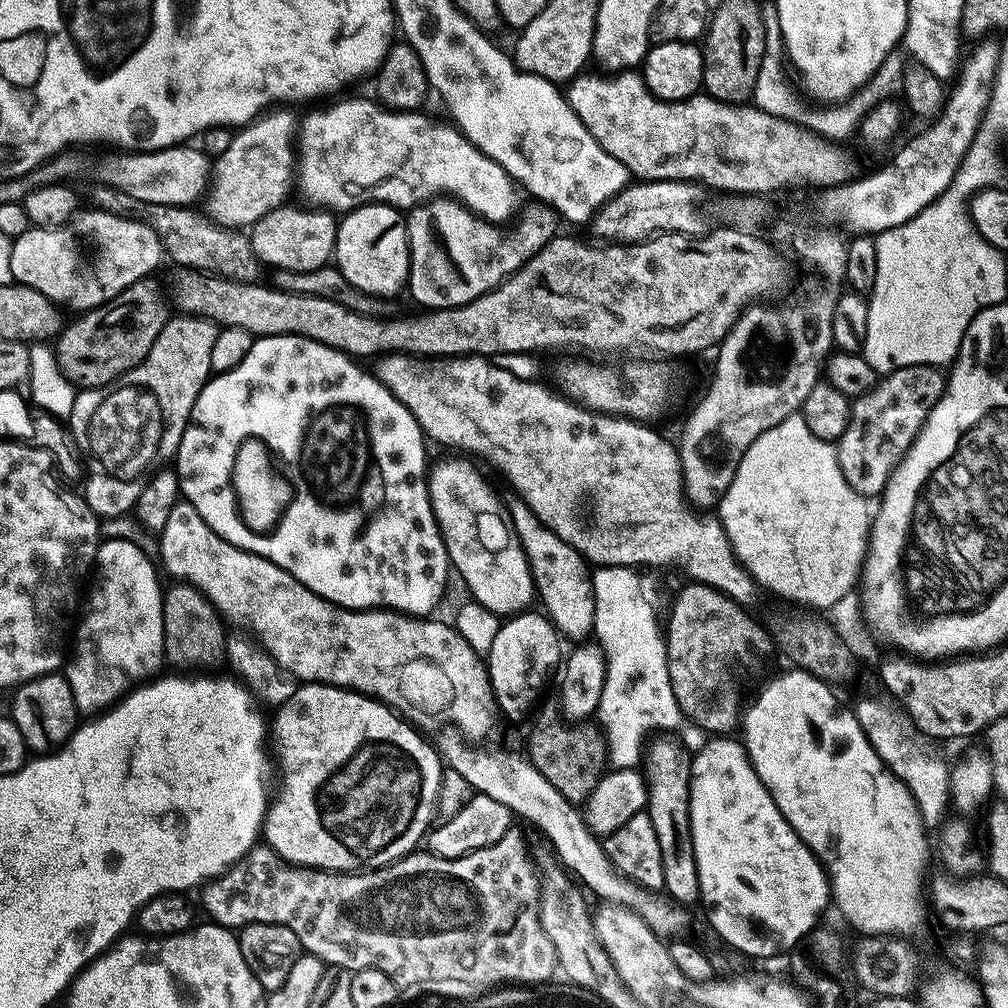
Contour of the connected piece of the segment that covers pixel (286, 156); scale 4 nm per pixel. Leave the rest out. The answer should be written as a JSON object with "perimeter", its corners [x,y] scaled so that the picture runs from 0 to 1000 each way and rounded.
{"perimeter":[[[270,109],[259,114],[248,123],[241,124],[236,133],[231,134],[228,141],[228,149],[224,153],[213,156],[208,167],[208,182],[204,187],[204,198],[206,217],[222,226],[242,228],[251,222],[255,222],[264,212],[279,205],[286,194],[288,183],[292,181],[292,140],[296,135],[296,127],[290,123],[290,115],[286,109]]]}

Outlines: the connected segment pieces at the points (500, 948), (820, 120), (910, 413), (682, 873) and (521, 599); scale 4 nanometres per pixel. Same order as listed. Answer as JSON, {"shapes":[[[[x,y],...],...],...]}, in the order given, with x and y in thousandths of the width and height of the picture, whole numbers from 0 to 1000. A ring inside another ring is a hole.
{"shapes":[[[[508,827],[497,833],[495,837],[487,837],[478,843],[470,843],[454,851],[438,851],[424,843],[410,843],[389,857],[352,865],[318,865],[316,861],[300,861],[286,857],[270,841],[253,839],[226,864],[205,874],[201,878],[200,886],[202,885],[202,901],[210,908],[207,910],[227,923],[237,923],[243,917],[256,915],[279,917],[292,923],[292,927],[296,927],[296,935],[305,947],[315,949],[316,952],[321,953],[322,957],[345,960],[349,965],[360,960],[374,960],[392,974],[394,981],[401,982],[401,980],[413,980],[416,976],[437,976],[439,972],[449,972],[450,975],[462,976],[461,978],[471,978],[487,973],[493,973],[497,978],[536,978],[547,973],[551,969],[548,967],[553,967],[554,957],[550,938],[541,927],[540,920],[536,918],[537,882],[537,870],[535,868],[532,870],[532,861],[528,858],[523,843],[520,842],[519,831]]],[[[762,8],[757,11],[758,30],[761,34],[760,50],[757,54],[756,64],[752,69],[752,78],[749,81],[749,89],[747,91],[747,104],[752,106],[762,113],[768,113],[769,116],[780,117],[782,120],[788,120],[789,123],[794,123],[798,127],[804,128],[814,135],[821,138],[827,138],[831,141],[839,139],[844,132],[852,126],[853,122],[849,117],[856,118],[858,113],[862,111],[867,104],[873,103],[877,99],[882,99],[888,96],[887,93],[892,94],[896,87],[895,77],[897,76],[897,69],[885,69],[885,65],[875,63],[877,69],[870,69],[864,78],[852,87],[837,100],[837,107],[831,103],[831,109],[825,111],[819,110],[817,105],[811,105],[806,107],[805,103],[794,96],[793,91],[789,85],[782,81],[782,68],[780,63],[780,53],[778,51],[778,35],[775,34],[775,23],[772,22],[772,16],[769,9]]],[[[924,361],[899,363],[870,376],[864,387],[844,398],[841,422],[827,443],[835,474],[849,489],[858,494],[869,494],[876,489],[881,471],[915,427],[921,406],[935,395],[938,380],[938,370],[932,364]]],[[[655,728],[652,734],[644,733],[641,741],[637,746],[637,769],[640,778],[643,779],[643,800],[642,808],[645,812],[645,815],[649,815],[649,828],[653,831],[653,839],[657,842],[657,871],[659,872],[658,884],[662,888],[666,889],[672,897],[678,897],[680,899],[687,899],[687,896],[691,896],[694,893],[694,880],[692,879],[692,859],[690,858],[690,852],[688,851],[688,835],[687,834],[687,820],[685,819],[685,772],[687,771],[687,750],[685,746],[679,743],[679,738],[675,734],[670,734],[670,729],[667,728]]],[[[456,455],[460,456],[437,456],[433,461],[428,461],[425,470],[427,502],[431,506],[433,520],[437,523],[445,561],[450,564],[451,570],[453,567],[460,574],[460,579],[468,590],[465,592],[471,598],[482,601],[482,605],[486,605],[490,610],[507,613],[521,606],[527,600],[524,598],[530,595],[528,566],[516,541],[514,530],[502,511],[501,497],[496,497],[495,490],[484,481],[483,474],[467,460],[467,455]]]]}

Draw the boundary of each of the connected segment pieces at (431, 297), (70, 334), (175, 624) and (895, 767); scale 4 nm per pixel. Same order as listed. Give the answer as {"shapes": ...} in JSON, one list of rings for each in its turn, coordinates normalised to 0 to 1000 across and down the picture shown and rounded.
{"shapes":[[[[430,196],[422,201],[414,202],[404,211],[405,223],[405,251],[407,264],[405,265],[404,289],[409,289],[411,297],[421,308],[430,306],[449,306],[458,304],[470,296],[493,286],[503,274],[513,270],[528,253],[538,244],[548,239],[553,233],[552,218],[554,214],[545,203],[539,200],[528,200],[528,203],[516,214],[516,219],[508,226],[504,238],[495,230],[493,223],[486,218],[480,218],[452,196]]],[[[144,276],[130,282],[108,302],[76,313],[79,314],[55,334],[54,348],[60,369],[76,386],[112,381],[118,373],[124,373],[128,367],[137,364],[145,351],[149,351],[149,343],[153,343],[157,331],[161,331],[169,316],[168,299],[159,295],[159,286],[153,279]]],[[[175,577],[172,578],[171,584],[166,584],[163,587],[163,596],[161,597],[161,625],[163,626],[163,653],[164,656],[169,660],[172,659],[172,664],[183,665],[179,663],[214,663],[217,659],[221,660],[224,655],[224,626],[222,627],[222,622],[224,622],[223,616],[220,614],[217,607],[215,607],[213,601],[208,598],[208,596],[203,593],[200,588],[190,579],[186,577]]],[[[857,694],[851,700],[848,699],[847,705],[859,732],[875,752],[878,762],[886,766],[909,793],[913,811],[916,812],[918,818],[932,818],[938,809],[937,801],[938,804],[942,798],[940,787],[941,759],[937,759],[927,747],[920,746],[913,739],[914,731],[905,721],[904,714],[899,712],[896,705],[888,704],[889,706],[885,706],[877,699],[863,694]]]]}

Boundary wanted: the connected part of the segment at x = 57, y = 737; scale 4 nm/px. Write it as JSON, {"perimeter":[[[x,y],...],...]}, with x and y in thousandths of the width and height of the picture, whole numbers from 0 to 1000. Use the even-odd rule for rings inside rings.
{"perimeter":[[[49,669],[28,675],[15,684],[10,712],[22,724],[22,732],[36,748],[47,748],[64,738],[77,721],[77,703],[66,670]]]}

